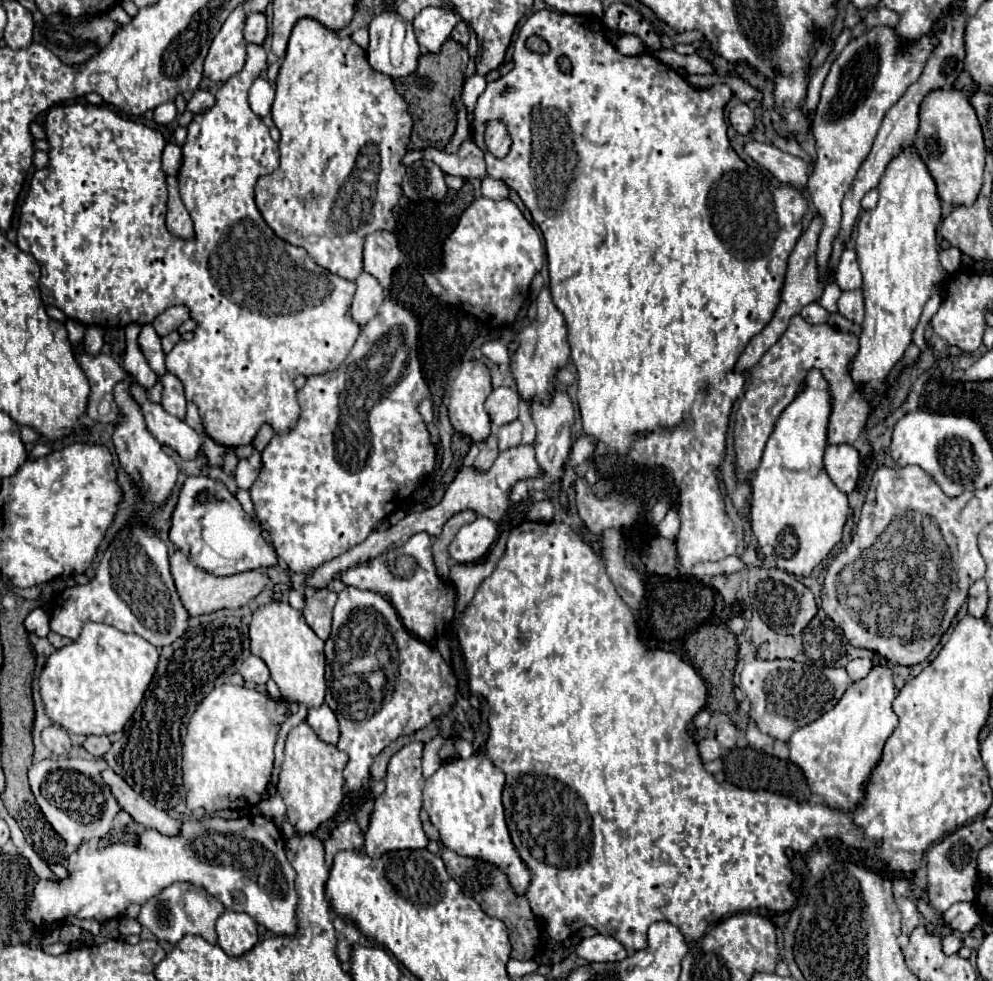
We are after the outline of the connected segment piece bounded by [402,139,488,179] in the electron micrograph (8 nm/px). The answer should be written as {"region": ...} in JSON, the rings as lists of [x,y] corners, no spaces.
{"region":[[[468,139],[458,153],[442,153],[436,151],[432,147],[428,149],[420,149],[420,151],[410,151],[402,160],[403,165],[411,165],[412,161],[418,159],[426,159],[426,161],[434,161],[436,165],[440,165],[440,169],[448,175],[456,175],[462,179],[484,179],[488,175],[486,171],[486,163],[482,157],[482,151],[472,143],[472,139]]]}

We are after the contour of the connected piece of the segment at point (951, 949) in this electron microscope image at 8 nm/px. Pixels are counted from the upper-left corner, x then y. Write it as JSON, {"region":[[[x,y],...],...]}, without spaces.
{"region":[[[948,935],[948,937],[942,939],[942,949],[944,949],[944,953],[948,953],[948,955],[958,953],[960,947],[962,947],[962,941],[960,941],[956,935]]]}

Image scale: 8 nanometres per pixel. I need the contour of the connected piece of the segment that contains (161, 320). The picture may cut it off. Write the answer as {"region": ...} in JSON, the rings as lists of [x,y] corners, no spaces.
{"region":[[[170,307],[170,309],[166,309],[162,315],[158,315],[152,321],[152,327],[158,333],[158,337],[166,337],[168,333],[176,331],[186,319],[188,319],[188,309],[184,309],[184,307]]]}

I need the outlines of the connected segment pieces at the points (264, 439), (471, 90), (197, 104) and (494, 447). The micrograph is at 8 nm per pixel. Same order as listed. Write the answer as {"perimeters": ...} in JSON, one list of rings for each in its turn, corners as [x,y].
{"perimeters":[[[[264,425],[260,431],[258,431],[258,435],[256,435],[256,441],[254,441],[254,447],[256,447],[256,451],[264,451],[266,449],[266,445],[270,443],[270,439],[274,437],[274,433],[272,433],[272,427],[270,425]]],[[[474,75],[474,77],[470,77],[470,79],[466,81],[464,93],[462,93],[462,101],[464,101],[466,109],[468,109],[468,119],[472,119],[474,103],[476,103],[476,99],[484,93],[484,89],[486,89],[486,79],[480,77],[480,75]]],[[[198,89],[194,93],[194,97],[188,101],[188,111],[192,111],[192,113],[204,113],[204,111],[212,109],[214,103],[216,103],[216,99],[214,99],[212,93]]],[[[492,433],[486,441],[484,441],[484,449],[478,453],[478,457],[476,457],[476,461],[474,461],[474,469],[476,471],[480,471],[480,473],[486,473],[490,467],[492,467],[492,463],[496,461],[496,457],[498,457],[498,443],[496,443],[496,435]]]]}

